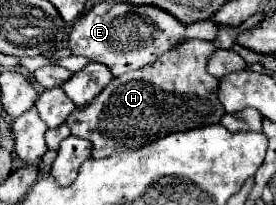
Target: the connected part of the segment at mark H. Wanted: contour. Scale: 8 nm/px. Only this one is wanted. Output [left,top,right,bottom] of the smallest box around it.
[67,41,225,159]

